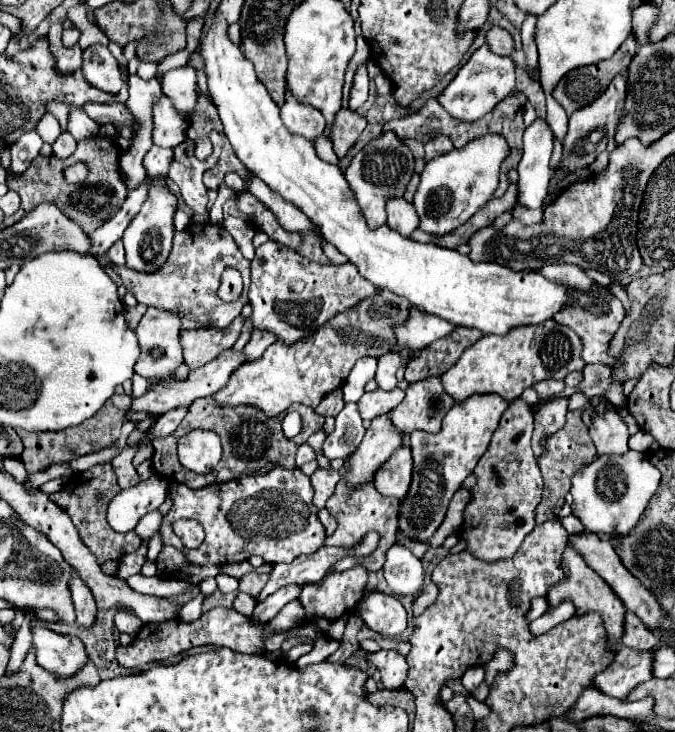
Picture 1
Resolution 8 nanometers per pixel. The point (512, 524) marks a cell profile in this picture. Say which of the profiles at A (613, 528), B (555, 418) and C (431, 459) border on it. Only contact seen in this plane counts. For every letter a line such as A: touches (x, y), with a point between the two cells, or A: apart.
A: apart
B: touches (532, 436)
C: touches (491, 437)

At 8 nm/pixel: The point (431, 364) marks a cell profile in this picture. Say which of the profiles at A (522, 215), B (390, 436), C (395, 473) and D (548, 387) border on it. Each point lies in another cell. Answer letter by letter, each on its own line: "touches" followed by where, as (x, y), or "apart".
A: apart
B: apart
C: apart
D: apart

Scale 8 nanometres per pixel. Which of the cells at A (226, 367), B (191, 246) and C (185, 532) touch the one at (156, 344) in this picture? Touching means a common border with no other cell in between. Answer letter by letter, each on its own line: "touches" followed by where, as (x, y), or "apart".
A: touches (162, 378)
B: touches (170, 310)
C: apart

